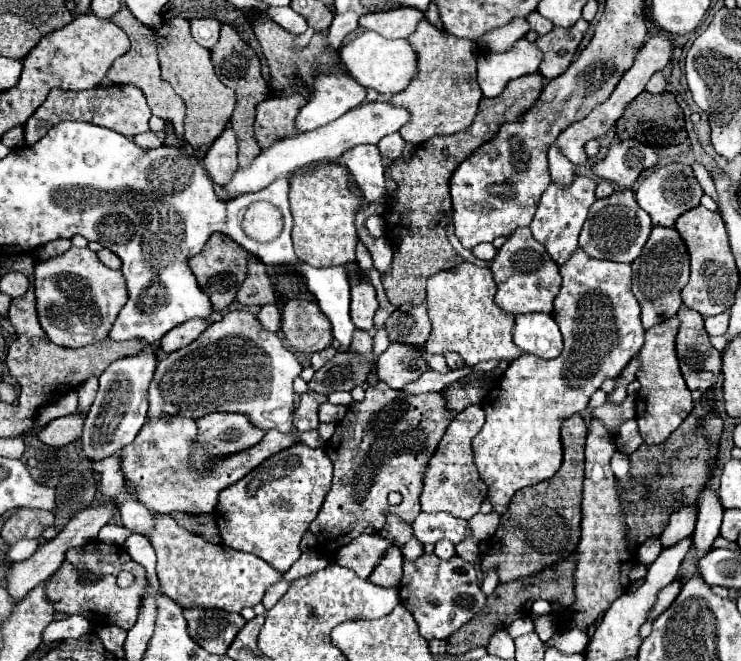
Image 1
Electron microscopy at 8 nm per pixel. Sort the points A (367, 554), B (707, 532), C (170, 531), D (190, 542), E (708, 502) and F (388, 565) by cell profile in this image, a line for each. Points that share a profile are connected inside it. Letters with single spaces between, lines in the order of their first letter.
A
B E
C D
F

